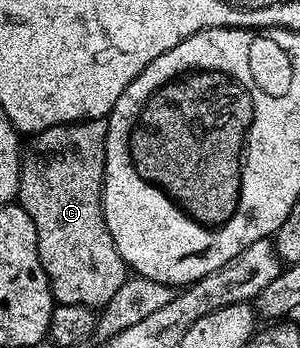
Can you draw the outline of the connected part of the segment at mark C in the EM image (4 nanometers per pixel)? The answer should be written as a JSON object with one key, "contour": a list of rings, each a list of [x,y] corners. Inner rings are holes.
{"contour":[[[77,121],[70,125],[52,125],[27,142],[20,159],[18,203],[34,219],[38,235],[38,259],[48,276],[53,302],[62,305],[85,305],[90,310],[114,299],[114,291],[126,280],[126,266],[104,218],[104,168],[108,122]]]}

